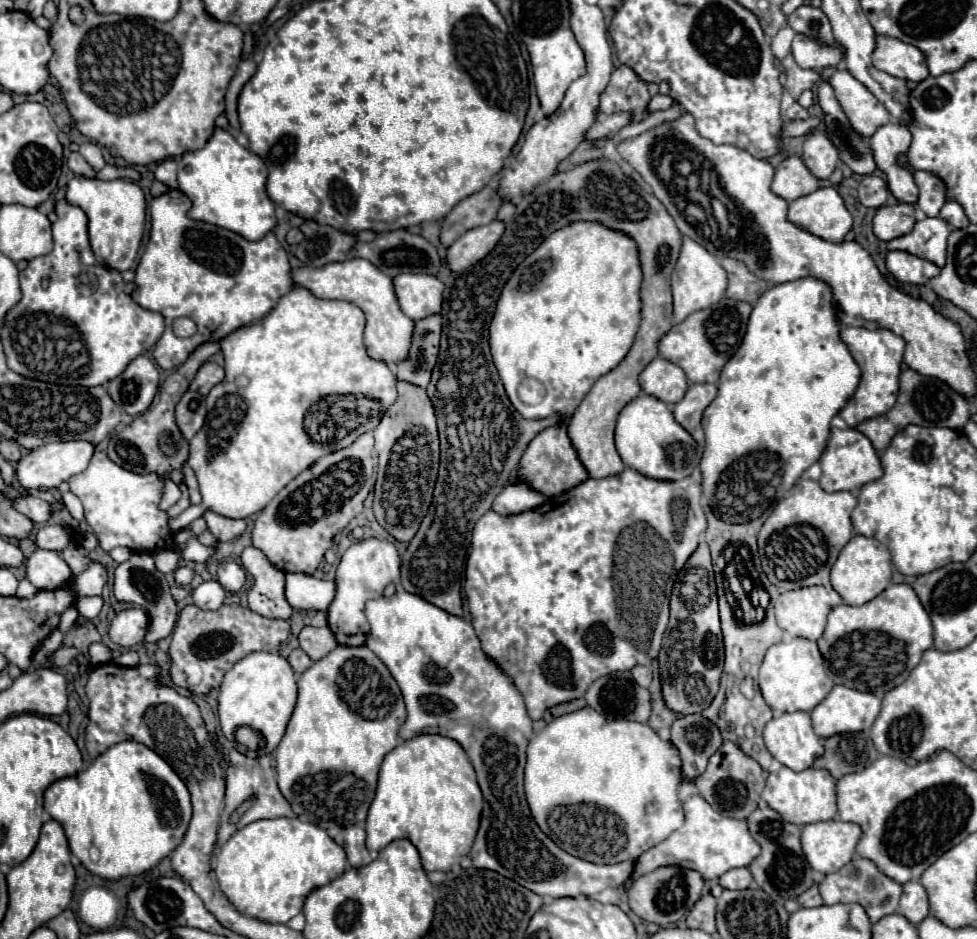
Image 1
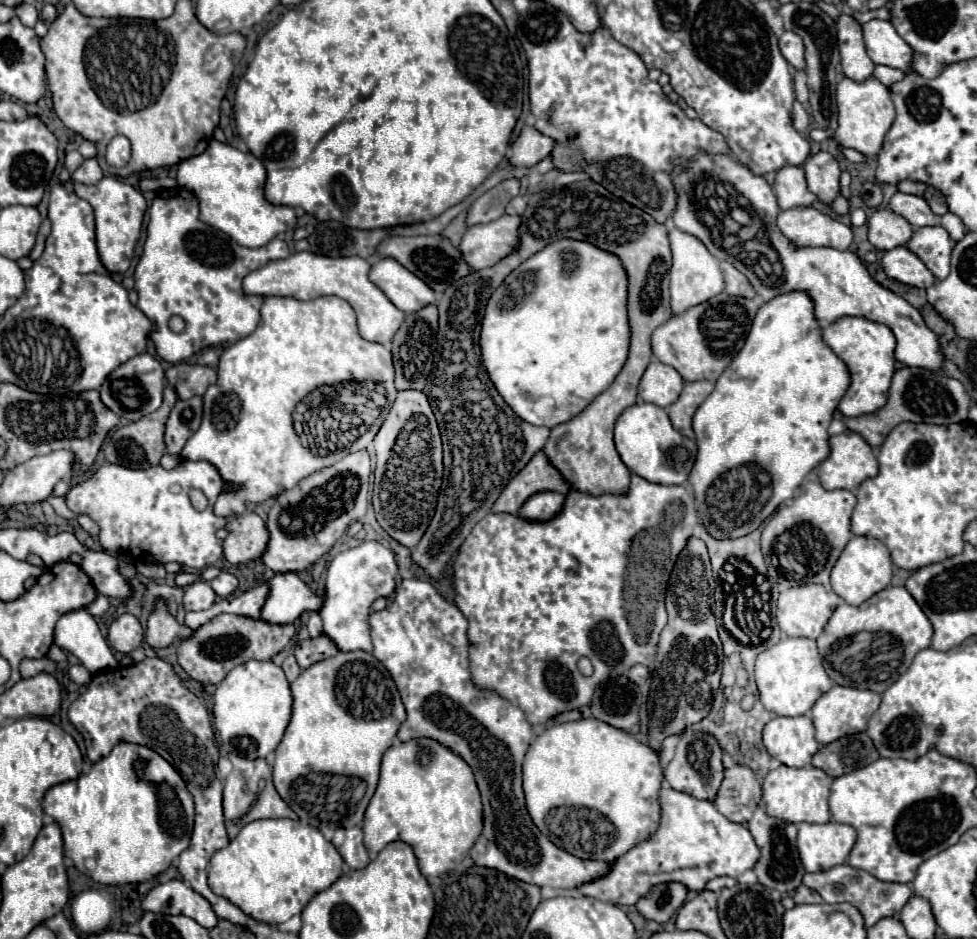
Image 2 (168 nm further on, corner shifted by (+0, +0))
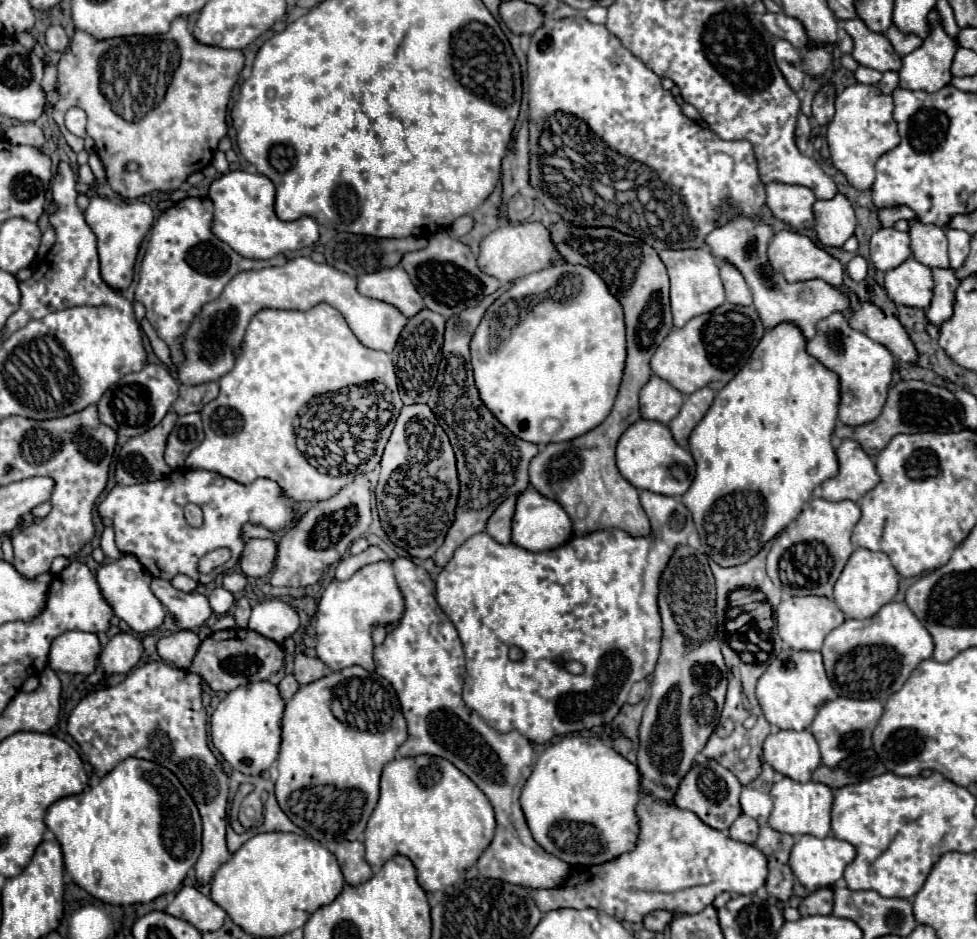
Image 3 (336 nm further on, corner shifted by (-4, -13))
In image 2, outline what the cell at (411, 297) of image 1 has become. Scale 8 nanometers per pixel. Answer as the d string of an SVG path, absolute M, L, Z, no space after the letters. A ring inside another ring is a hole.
M379 257L371 261L369 279L391 299L391 303L403 313L419 311L421 307L435 303L435 293L411 275L401 263L391 257Z

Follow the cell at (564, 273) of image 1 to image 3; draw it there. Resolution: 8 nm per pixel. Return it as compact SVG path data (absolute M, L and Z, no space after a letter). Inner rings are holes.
M557 262L549 268L543 268L539 272L533 272L525 278L519 278L507 292L503 292L485 312L481 324L475 330L475 336L471 340L471 364L473 364L473 372L475 372L475 384L479 388L481 400L483 404L499 418L499 422L503 426L507 426L515 436L519 436L521 440L527 442L535 442L535 444L551 444L551 442L567 442L573 440L577 436L583 436L585 432L593 430L595 426L599 426L607 414L613 408L615 396L619 392L619 384L621 384L621 376L623 376L623 368L625 368L625 320L623 320L623 308L619 304L619 300L615 300L615 296L611 296L611 290L607 288L607 284L603 284L601 276L597 272L591 272L591 268L581 266L581 264L567 264L567 262ZM545 418L557 418L559 426L553 434L543 434L541 432L541 422Z

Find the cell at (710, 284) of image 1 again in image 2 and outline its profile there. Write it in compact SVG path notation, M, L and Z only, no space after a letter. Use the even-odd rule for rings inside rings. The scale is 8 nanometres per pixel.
M669 225L669 243L673 253L673 265L669 271L671 273L671 309L675 315L681 315L683 311L687 311L687 307L693 307L695 303L705 303L707 299L719 295L725 283L719 269L719 261L707 251L707 247L697 237Z

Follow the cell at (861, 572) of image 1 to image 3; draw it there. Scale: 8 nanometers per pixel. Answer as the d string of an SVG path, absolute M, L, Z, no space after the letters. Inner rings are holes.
M857 548L845 564L839 580L835 582L835 602L847 618L871 618L879 608L891 602L899 588L899 574L885 552L871 552Z

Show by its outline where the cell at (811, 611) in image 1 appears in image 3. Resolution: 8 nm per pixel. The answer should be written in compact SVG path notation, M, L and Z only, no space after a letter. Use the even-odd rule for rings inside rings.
M795 596L783 600L777 608L777 632L793 650L821 650L825 636L841 626L845 614L839 606L823 596Z

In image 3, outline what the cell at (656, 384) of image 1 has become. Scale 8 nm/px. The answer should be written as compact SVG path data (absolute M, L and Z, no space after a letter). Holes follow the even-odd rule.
M651 376L651 380L643 386L639 394L639 404L643 418L669 424L683 406L683 394L673 388L667 380Z

